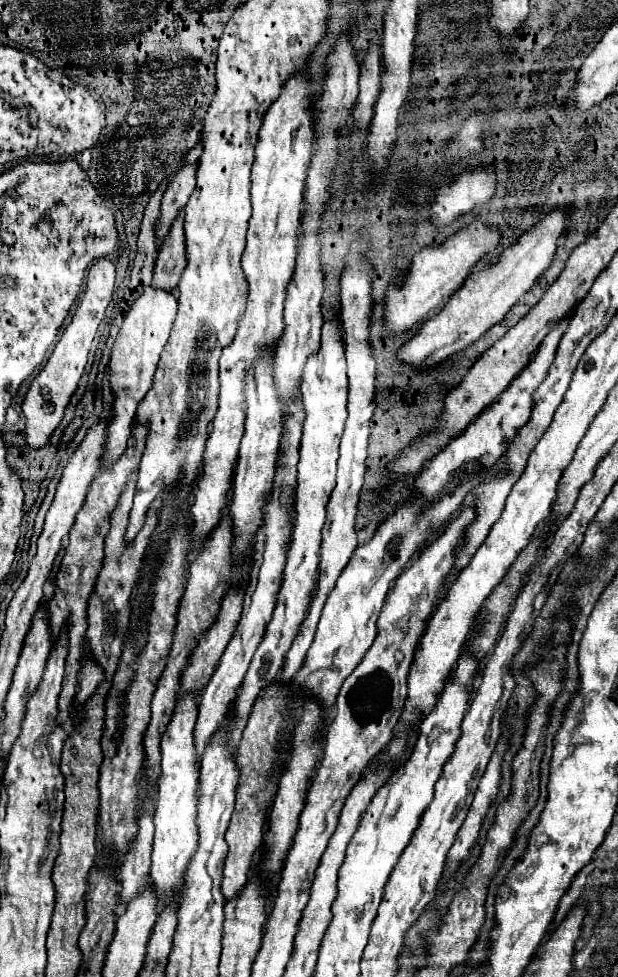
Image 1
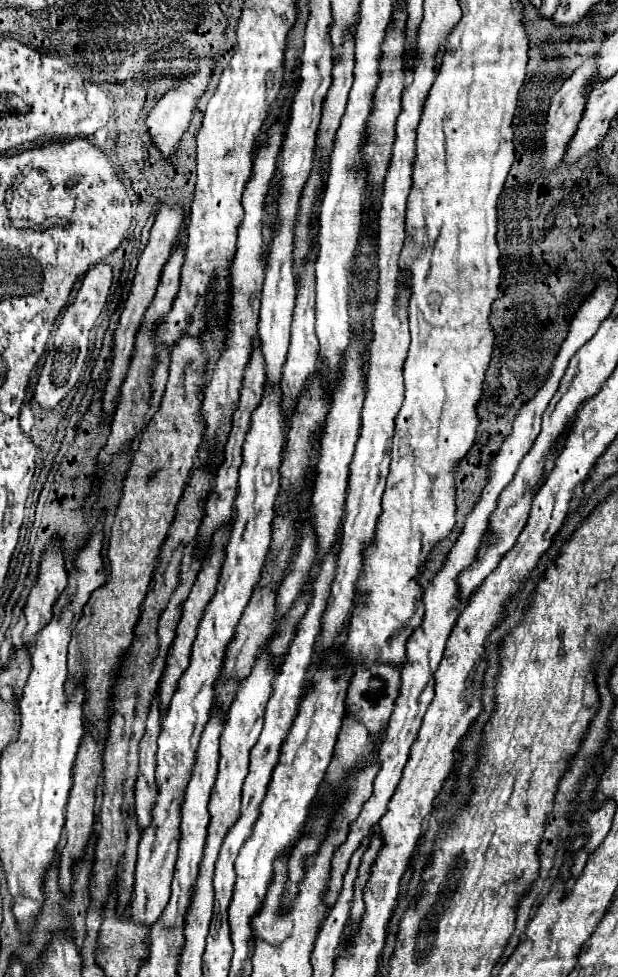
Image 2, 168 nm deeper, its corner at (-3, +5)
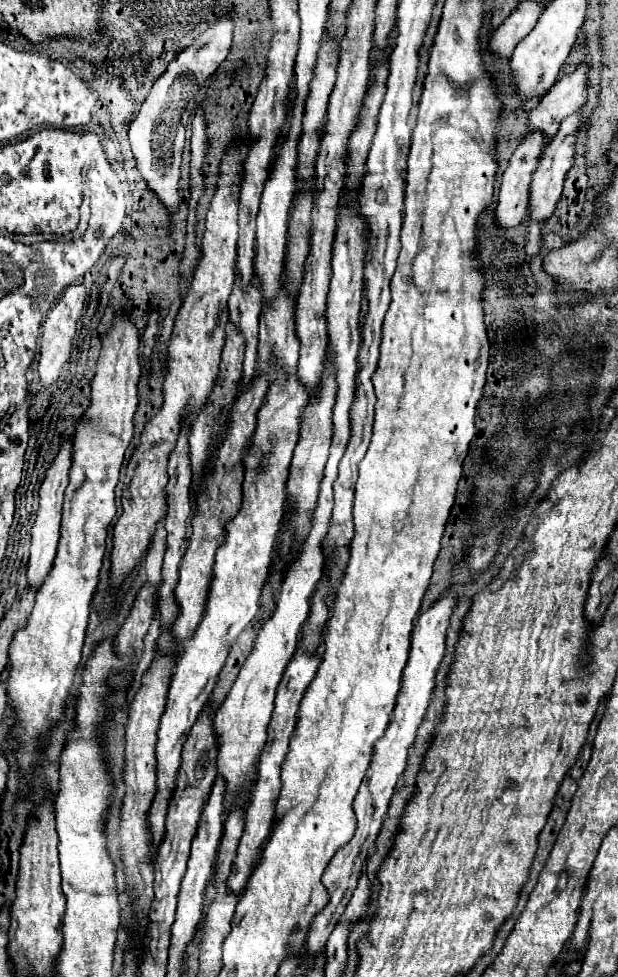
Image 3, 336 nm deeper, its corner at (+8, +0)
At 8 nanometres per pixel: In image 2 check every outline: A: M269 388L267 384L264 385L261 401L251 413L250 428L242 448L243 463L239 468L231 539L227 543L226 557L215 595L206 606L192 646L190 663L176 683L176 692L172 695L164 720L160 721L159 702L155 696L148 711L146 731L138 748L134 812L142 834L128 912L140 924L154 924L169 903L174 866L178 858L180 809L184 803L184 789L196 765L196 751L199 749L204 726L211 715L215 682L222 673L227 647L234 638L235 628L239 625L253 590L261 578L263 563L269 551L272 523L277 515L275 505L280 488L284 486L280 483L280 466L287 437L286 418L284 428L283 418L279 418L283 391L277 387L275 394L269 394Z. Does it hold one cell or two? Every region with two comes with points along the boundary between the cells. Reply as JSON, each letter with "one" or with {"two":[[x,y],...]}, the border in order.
{"A":{"two":[[161,722],[155,753],[154,775],[157,795],[150,808],[150,822],[142,829]]}}

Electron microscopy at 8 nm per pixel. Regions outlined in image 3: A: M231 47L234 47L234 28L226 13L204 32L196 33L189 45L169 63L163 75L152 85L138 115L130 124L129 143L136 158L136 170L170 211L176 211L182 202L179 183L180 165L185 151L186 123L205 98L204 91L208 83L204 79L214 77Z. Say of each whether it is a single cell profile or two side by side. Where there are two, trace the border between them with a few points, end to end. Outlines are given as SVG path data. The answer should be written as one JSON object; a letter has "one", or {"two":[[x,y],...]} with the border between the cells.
{"A":"one"}

